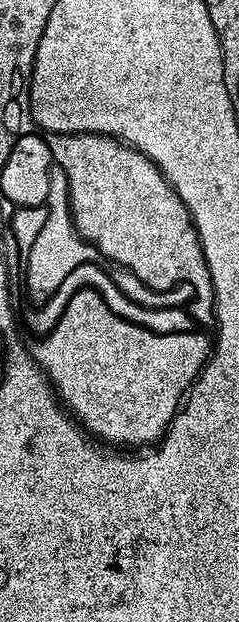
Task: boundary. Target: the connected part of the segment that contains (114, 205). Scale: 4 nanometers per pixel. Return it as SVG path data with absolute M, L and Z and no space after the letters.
M49 133L47 140L56 168L60 172L61 169L65 172L65 179L69 183L69 209L73 212L73 221L61 221L57 211L50 212L47 223L43 223L43 231L39 231L39 239L35 239L35 247L31 247L33 273L29 273L29 285L33 285L31 297L37 297L37 305L41 305L41 313L45 313L45 309L49 309L49 301L57 301L57 293L61 293L61 289L65 289L65 285L73 281L73 277L69 277L69 257L75 256L76 253L94 253L109 257L109 273L113 273L113 281L109 281L109 289L117 289L117 293L121 293L121 297L125 297L125 301L129 301L133 309L143 307L145 313L169 313L169 309L173 309L173 313L187 311L194 315L212 314L213 280L201 250L201 243L197 238L197 228L193 225L193 218L189 216L183 199L179 199L177 192L169 186L169 180L161 174L161 168L133 146L126 145L124 141L119 141L115 137L104 137L102 133Z

